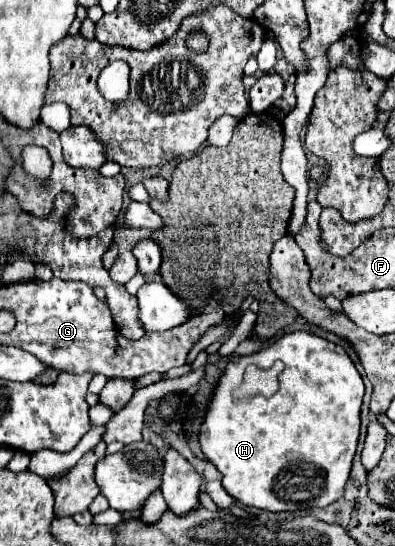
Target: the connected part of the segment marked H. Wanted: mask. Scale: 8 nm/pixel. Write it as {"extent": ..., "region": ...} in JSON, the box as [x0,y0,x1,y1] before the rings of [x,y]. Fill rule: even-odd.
{"extent":[200,331,364,511],"region":[[[306,331],[288,333],[268,349],[248,357],[234,357],[228,363],[216,393],[208,403],[208,413],[200,427],[202,453],[224,475],[222,487],[242,505],[266,511],[302,511],[312,507],[326,507],[344,495],[344,487],[350,477],[360,435],[362,397],[364,381],[344,347]],[[274,361],[282,361],[286,365],[280,375],[280,389],[276,395],[268,399],[254,397],[250,401],[232,399],[232,391],[240,387],[244,369],[250,363]]]}

